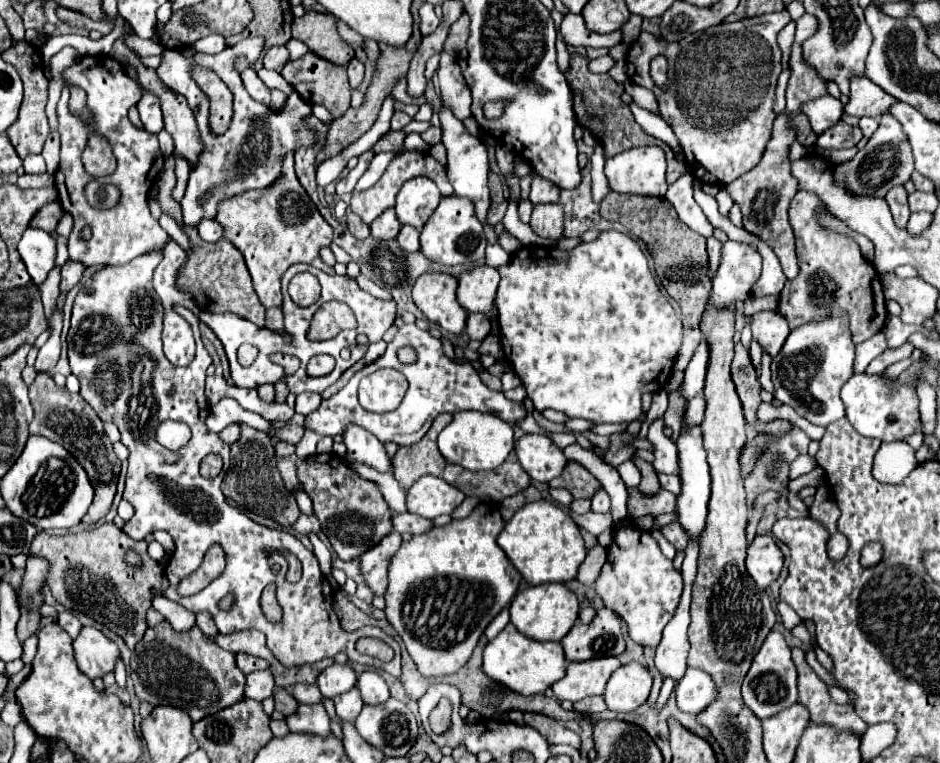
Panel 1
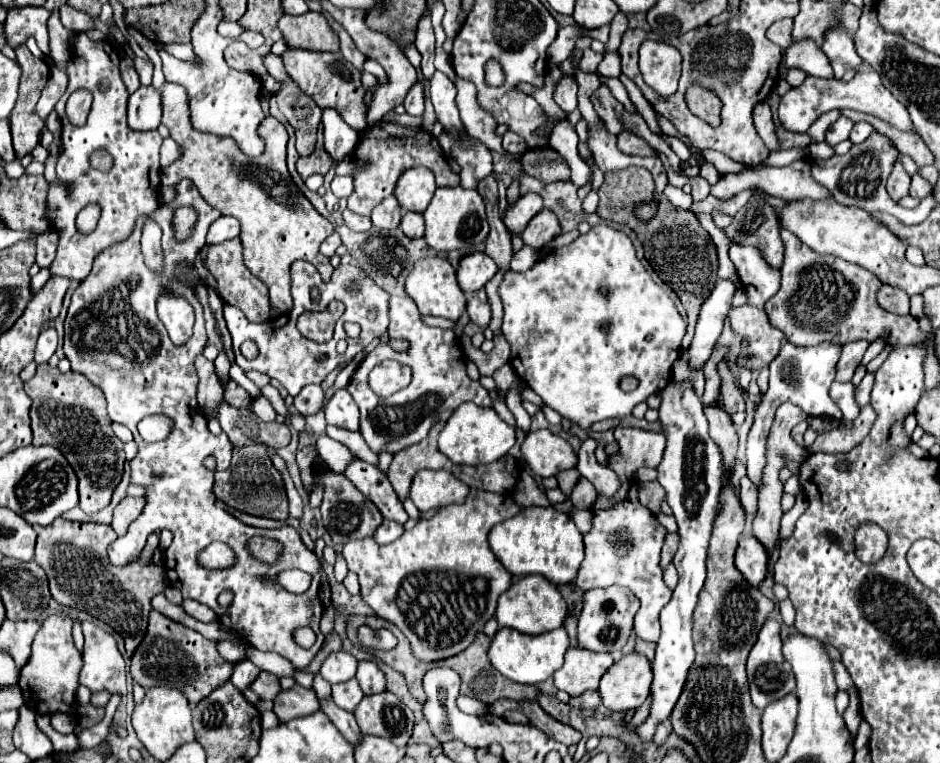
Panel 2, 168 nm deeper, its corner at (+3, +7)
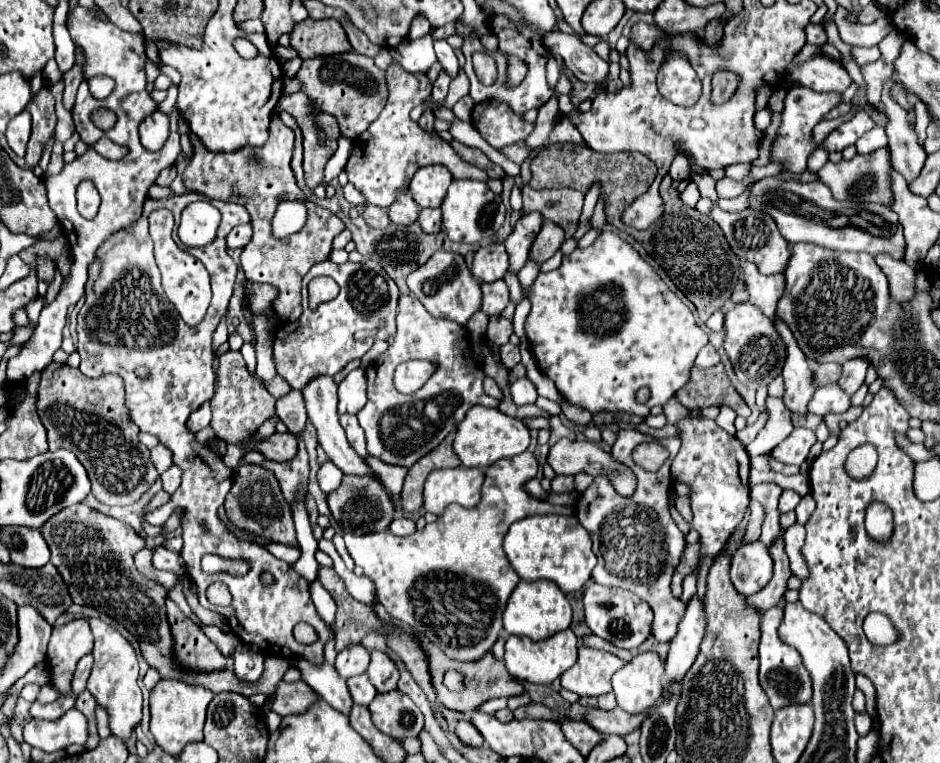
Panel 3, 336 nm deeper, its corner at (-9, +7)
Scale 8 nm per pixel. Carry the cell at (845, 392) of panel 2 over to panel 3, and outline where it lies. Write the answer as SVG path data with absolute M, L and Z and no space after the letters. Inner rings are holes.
M837 383L821 385L813 393L813 397L807 405L809 413L819 415L819 417L823 417L827 413L845 413L849 407L851 407L851 399L849 399L849 395L843 393L843 389L839 389Z

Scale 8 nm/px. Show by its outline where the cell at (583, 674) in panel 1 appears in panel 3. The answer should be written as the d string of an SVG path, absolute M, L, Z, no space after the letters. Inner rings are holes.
M581 645L577 663L561 675L561 685L577 695L605 695L611 691L611 675L621 669L625 663L599 649L591 649Z

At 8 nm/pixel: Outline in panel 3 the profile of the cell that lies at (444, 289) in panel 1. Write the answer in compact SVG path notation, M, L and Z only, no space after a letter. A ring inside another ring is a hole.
M451 251L433 253L433 257L425 265L415 269L407 277L407 285L433 317L449 317L465 325L471 319L471 315L481 309L481 285L471 275L465 259L459 253Z

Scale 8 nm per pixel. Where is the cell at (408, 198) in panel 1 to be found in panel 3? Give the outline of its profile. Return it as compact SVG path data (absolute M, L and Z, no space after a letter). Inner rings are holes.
M427 165L413 175L409 183L409 191L421 207L439 207L445 199L451 181L453 175L449 173L447 167Z

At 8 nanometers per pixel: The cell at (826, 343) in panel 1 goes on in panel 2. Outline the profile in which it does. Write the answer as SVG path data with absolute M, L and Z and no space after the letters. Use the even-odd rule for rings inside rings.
M785 341L783 349L779 351L779 357L771 361L769 389L757 409L755 423L747 439L747 475L751 477L755 485L759 485L759 479L761 479L761 469L765 465L765 439L769 433L769 423L773 421L773 415L779 403L791 401L793 405L799 405L803 411L807 411L811 417L829 417L829 419L843 417L843 413L839 413L839 407L835 405L835 401L831 401L831 395L829 395L829 387L835 381L835 367L839 361L839 353L841 353L841 345L835 345L835 343L823 343L815 347L797 347Z

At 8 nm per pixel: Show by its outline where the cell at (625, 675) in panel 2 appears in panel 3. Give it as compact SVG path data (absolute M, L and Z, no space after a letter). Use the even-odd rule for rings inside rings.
M639 653L613 675L617 705L631 715L643 713L663 693L663 661L657 653Z

